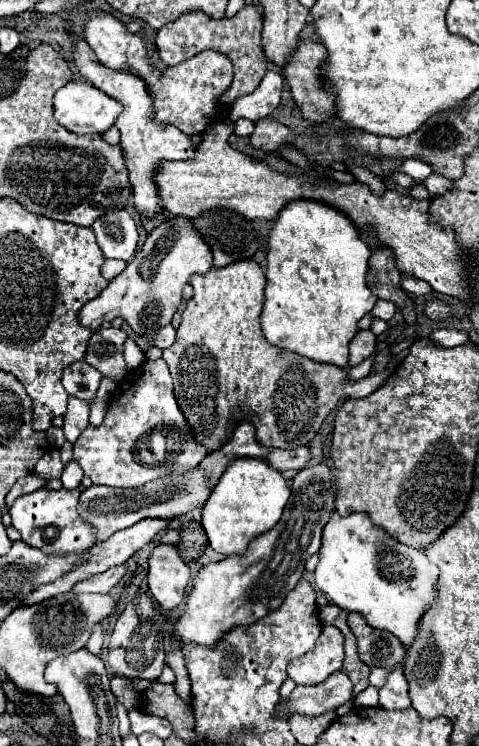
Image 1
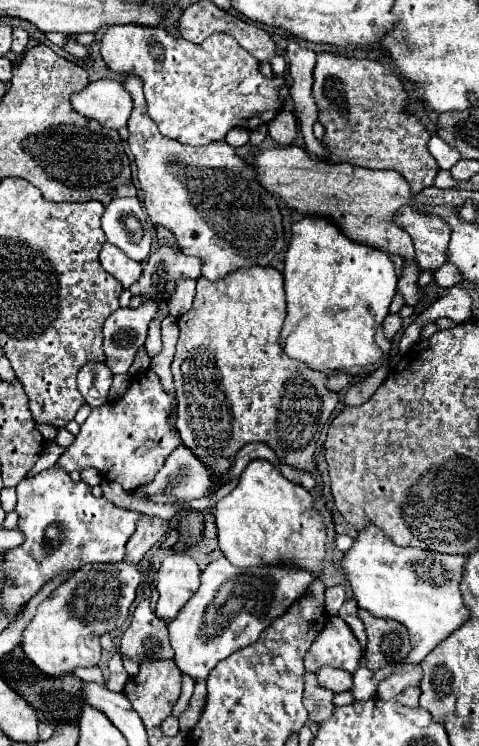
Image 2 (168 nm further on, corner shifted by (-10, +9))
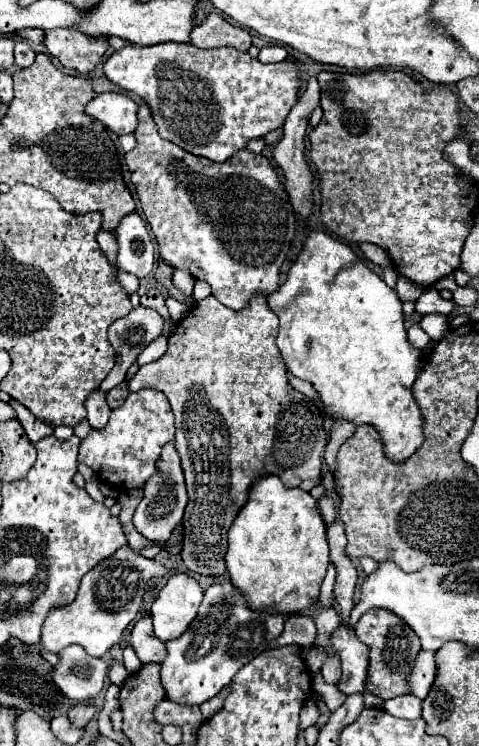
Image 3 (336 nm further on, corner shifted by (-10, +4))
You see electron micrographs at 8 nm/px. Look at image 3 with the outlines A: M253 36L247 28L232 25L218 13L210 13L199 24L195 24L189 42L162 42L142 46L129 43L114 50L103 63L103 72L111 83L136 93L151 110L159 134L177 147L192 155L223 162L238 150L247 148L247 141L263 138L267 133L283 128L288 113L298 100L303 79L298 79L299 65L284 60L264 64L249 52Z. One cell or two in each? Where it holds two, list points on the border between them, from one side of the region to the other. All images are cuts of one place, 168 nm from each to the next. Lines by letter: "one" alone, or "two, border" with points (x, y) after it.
A: two, border (189, 42), (203, 48), (229, 45), (246, 52)

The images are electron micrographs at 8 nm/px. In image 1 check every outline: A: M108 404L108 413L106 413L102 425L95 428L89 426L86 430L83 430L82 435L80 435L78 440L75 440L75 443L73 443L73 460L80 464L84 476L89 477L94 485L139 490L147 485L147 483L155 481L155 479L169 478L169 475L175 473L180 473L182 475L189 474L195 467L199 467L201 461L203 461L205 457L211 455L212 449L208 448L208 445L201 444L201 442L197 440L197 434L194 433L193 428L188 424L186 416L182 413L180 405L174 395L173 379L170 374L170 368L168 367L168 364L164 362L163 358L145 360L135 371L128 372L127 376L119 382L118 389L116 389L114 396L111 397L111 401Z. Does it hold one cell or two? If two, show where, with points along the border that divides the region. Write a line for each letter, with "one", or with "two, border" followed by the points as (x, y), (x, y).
A: one

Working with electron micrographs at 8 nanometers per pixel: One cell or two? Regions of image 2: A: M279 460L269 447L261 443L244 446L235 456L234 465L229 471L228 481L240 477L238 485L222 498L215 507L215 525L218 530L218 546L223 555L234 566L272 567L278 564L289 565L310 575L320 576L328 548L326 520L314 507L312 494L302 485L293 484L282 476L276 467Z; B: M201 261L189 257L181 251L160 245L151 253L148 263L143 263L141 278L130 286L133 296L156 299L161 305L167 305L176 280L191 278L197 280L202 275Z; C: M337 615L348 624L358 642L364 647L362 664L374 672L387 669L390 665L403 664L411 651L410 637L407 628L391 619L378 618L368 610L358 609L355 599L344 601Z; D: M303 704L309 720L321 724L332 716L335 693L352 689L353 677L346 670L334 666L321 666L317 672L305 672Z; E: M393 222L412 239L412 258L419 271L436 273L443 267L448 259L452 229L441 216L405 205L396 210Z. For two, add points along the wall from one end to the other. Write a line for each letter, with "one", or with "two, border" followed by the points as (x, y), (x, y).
A: two, border (276, 465), (265, 459), (256, 458), (239, 476)
B: one
C: two, border (358, 609), (357, 615), (366, 636), (364, 647)
D: two, border (315, 673), (317, 681), (334, 693)
E: one

